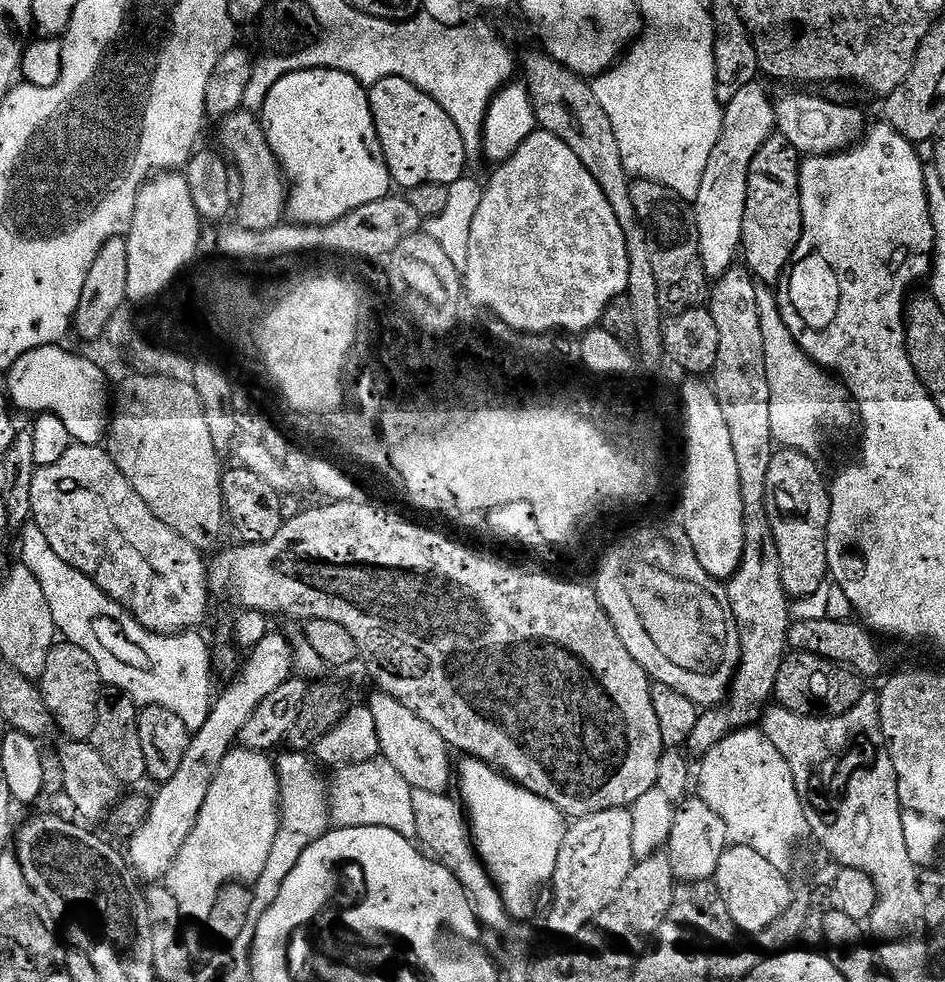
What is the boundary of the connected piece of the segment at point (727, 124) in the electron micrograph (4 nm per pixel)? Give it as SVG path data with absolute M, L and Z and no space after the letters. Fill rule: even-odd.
M753 82L735 89L724 104L722 134L710 153L710 162L702 174L702 186L698 186L698 198L691 209L696 221L698 250L704 272L710 278L724 276L732 268L741 251L742 222L746 214L746 190L748 189L748 171L754 154L776 132L776 105L773 97L768 97L760 82Z

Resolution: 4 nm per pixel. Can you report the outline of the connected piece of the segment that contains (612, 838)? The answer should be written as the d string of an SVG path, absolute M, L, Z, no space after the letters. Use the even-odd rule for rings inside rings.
M611 808L598 814L581 816L567 825L562 850L550 881L552 909L548 912L548 928L560 936L575 938L587 924L595 920L605 904L626 882L637 857L630 846L632 813L628 808Z

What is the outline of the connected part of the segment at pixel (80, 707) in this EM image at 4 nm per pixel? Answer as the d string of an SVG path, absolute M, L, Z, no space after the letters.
M67 642L57 643L50 650L50 658L46 658L46 670L41 674L38 687L44 705L52 715L52 723L61 728L69 740L87 741L94 730L96 707L102 691L100 665L86 650Z

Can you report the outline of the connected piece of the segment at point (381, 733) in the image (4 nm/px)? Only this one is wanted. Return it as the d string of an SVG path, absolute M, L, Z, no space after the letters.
M376 690L376 693L366 700L366 707L370 710L370 714L374 714L374 727L378 730L380 756L388 760L390 766L394 766L394 770L398 770L398 774L402 774L402 778L406 778L410 787L431 792L448 792L450 788L448 783L451 780L453 783L454 780L454 760L452 764L453 753L450 751L448 743L442 738L442 734L438 734L438 730L434 730L434 726L430 726L430 722L422 722L422 718L418 718L418 714L414 714L414 710L406 710L406 706L402 706L402 702L398 702L386 691Z

